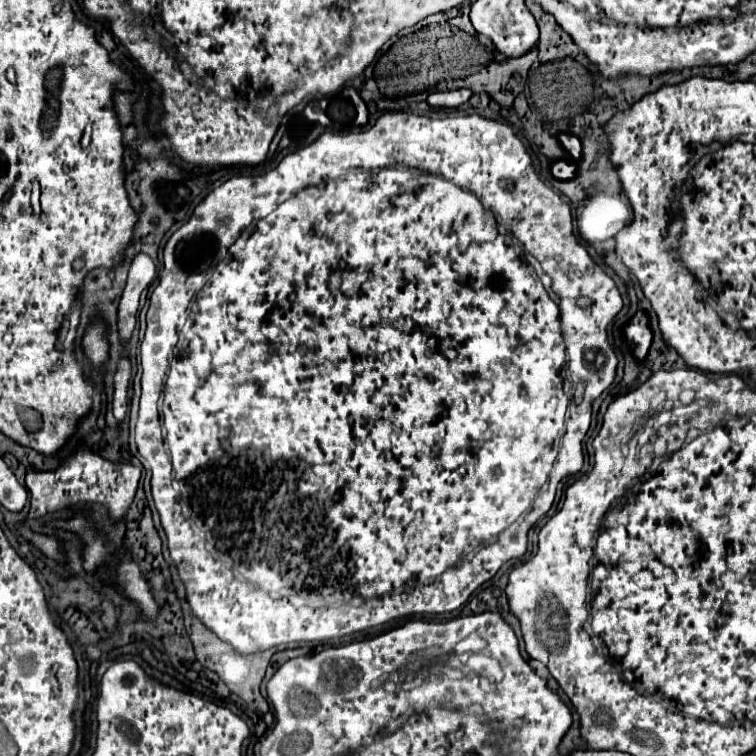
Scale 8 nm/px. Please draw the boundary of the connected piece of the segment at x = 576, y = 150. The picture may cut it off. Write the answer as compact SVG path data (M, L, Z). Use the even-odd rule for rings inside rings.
M559 133L557 138L570 157L576 161L581 159L582 145L581 140L577 136L570 133Z

